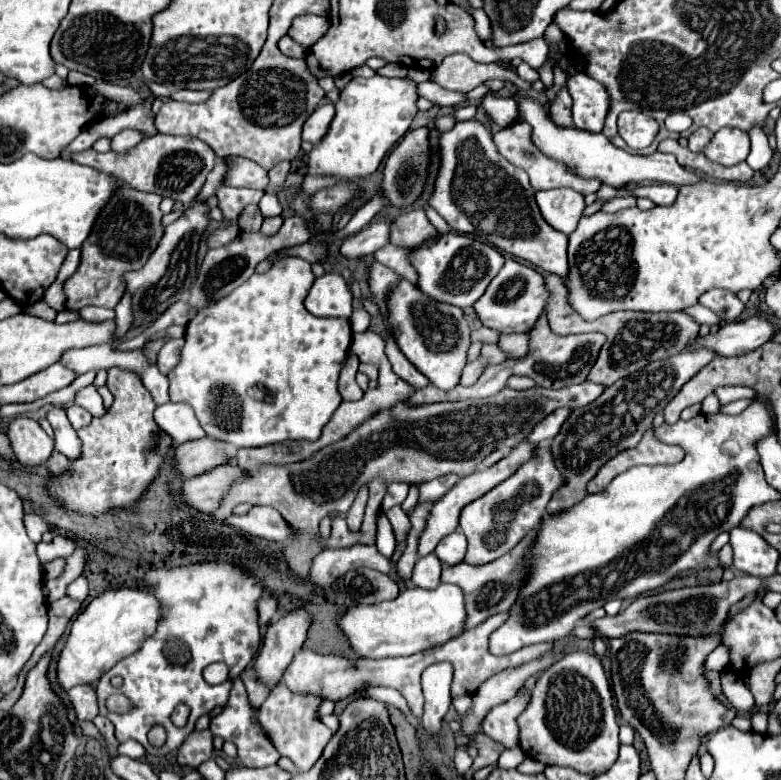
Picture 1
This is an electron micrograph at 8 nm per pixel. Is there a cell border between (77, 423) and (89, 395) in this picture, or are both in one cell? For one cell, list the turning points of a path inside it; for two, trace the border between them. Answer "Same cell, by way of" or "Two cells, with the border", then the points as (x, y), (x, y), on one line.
Two cells, with the border (73, 402), (79, 404), (80, 406), (82, 406), (82, 408), (88, 410), (88, 412), (93, 417)

